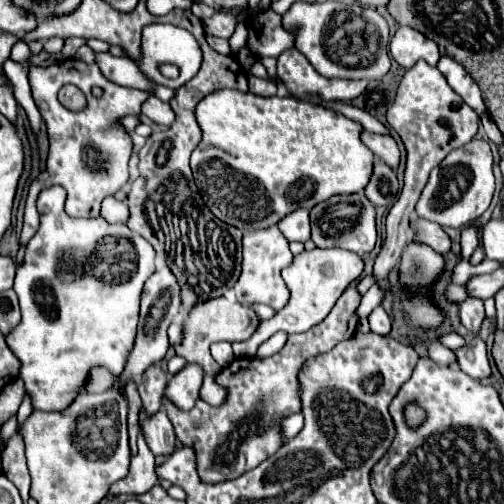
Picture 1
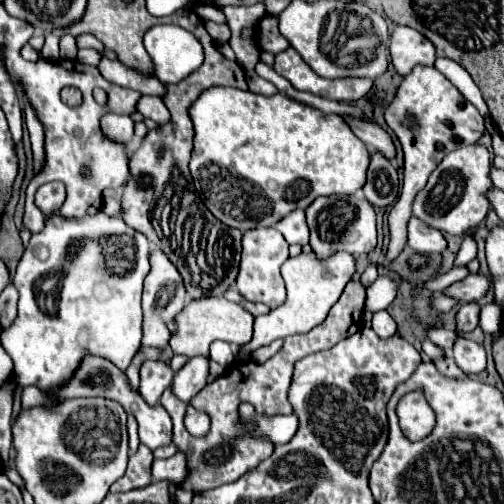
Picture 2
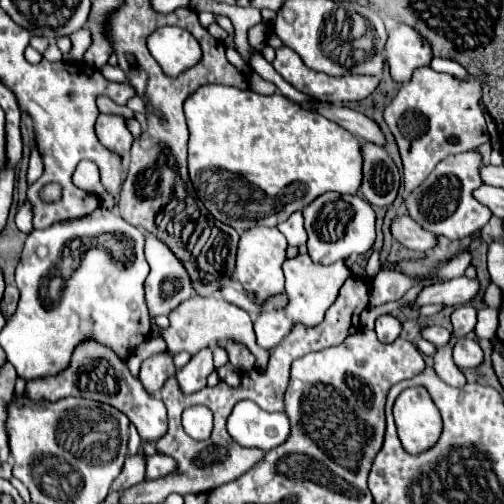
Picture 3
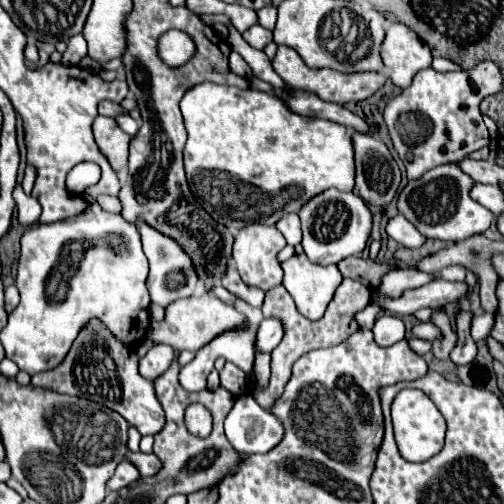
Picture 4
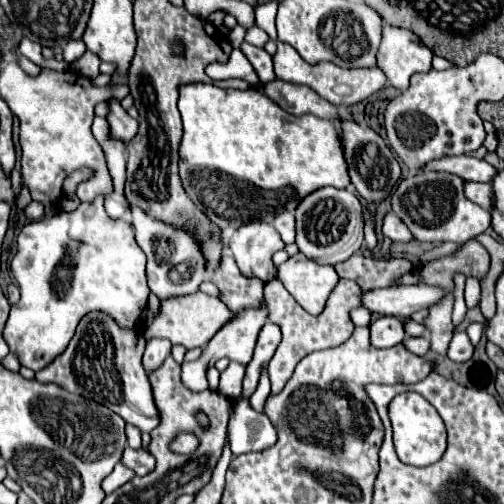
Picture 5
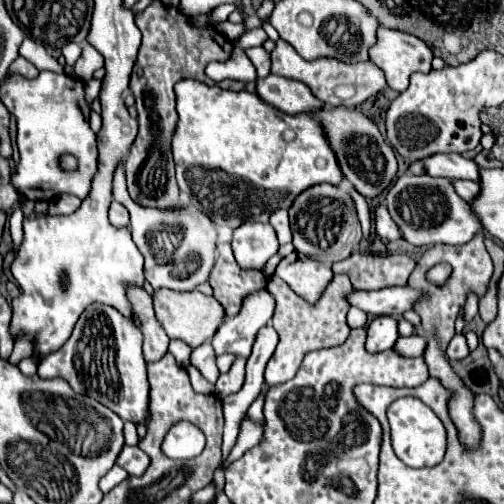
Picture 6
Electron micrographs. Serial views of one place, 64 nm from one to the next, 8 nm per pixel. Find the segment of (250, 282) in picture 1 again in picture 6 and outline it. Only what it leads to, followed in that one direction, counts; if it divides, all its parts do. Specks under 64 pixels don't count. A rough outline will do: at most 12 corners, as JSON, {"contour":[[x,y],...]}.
{"contour":[[246,222],[234,230],[240,268],[262,270],[278,252],[270,224]]}

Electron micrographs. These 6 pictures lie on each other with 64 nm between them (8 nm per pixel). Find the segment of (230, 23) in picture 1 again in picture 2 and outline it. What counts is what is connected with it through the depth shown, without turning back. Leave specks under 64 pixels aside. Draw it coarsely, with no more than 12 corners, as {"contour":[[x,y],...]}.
{"contour":[[204,24],[216,42],[230,40],[230,28],[226,24]]}

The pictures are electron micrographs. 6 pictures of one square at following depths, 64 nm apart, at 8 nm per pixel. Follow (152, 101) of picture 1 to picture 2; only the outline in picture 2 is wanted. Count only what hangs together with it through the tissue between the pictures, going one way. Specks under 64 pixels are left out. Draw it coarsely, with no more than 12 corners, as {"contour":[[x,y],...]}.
{"contour":[[142,96],[136,110],[154,120],[166,124],[170,112],[158,96]]}

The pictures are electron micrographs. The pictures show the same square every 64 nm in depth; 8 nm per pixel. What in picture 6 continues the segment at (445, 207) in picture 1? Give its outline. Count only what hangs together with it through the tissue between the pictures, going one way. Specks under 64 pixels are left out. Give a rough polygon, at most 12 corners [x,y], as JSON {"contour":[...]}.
{"contour":[[404,174],[386,206],[412,246],[482,228],[448,178]]}

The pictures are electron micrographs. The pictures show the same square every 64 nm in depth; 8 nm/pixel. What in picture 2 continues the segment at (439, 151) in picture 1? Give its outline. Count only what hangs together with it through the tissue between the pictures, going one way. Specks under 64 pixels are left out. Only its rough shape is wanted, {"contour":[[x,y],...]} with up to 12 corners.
{"contour":[[432,66],[386,108],[404,150],[386,262],[406,246],[412,200],[442,158],[486,128]]}

